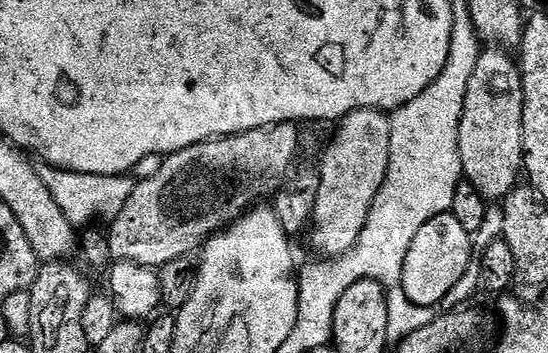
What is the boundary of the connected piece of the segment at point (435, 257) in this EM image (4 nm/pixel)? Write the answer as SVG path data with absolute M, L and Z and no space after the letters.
M451 212L437 215L417 231L409 255L405 255L401 290L413 304L423 309L430 305L442 306L447 294L466 273L472 258L472 234L461 227Z

